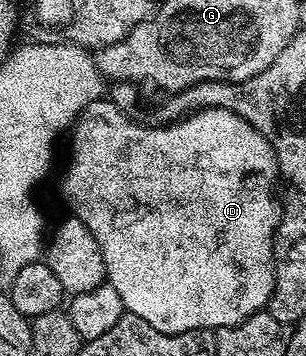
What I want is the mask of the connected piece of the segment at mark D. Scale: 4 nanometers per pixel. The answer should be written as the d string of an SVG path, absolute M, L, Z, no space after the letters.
M98 100L87 104L87 108L83 108L83 112L77 115L77 120L71 127L73 139L69 142L69 163L66 164L65 175L61 178L61 198L69 205L68 213L87 224L87 228L91 228L91 236L95 236L103 252L107 285L119 292L128 313L139 316L139 320L147 320L151 328L164 334L182 334L192 330L216 332L225 326L239 324L247 320L247 316L266 309L275 284L273 237L276 236L277 226L281 222L282 207L278 194L277 157L273 145L254 126L247 124L247 120L223 108L201 110L187 118L165 124L169 126L140 126L139 123L137 118L129 118L122 110L115 108L113 102Z

